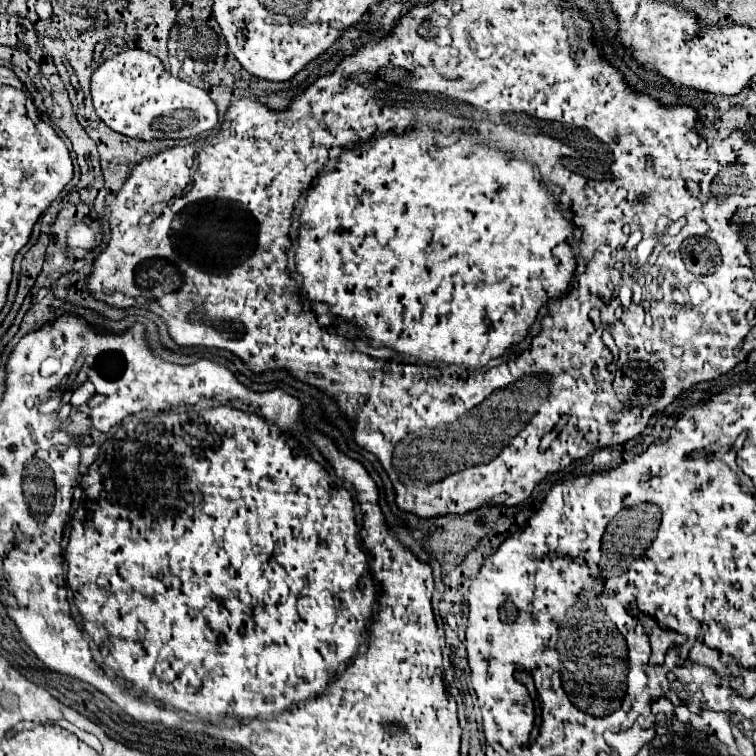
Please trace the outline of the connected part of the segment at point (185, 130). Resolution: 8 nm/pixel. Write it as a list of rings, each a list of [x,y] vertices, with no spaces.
[[[126,50],[100,64],[92,74],[90,90],[98,116],[130,138],[194,138],[218,126],[218,108],[208,92],[172,76],[156,56],[142,50]]]

